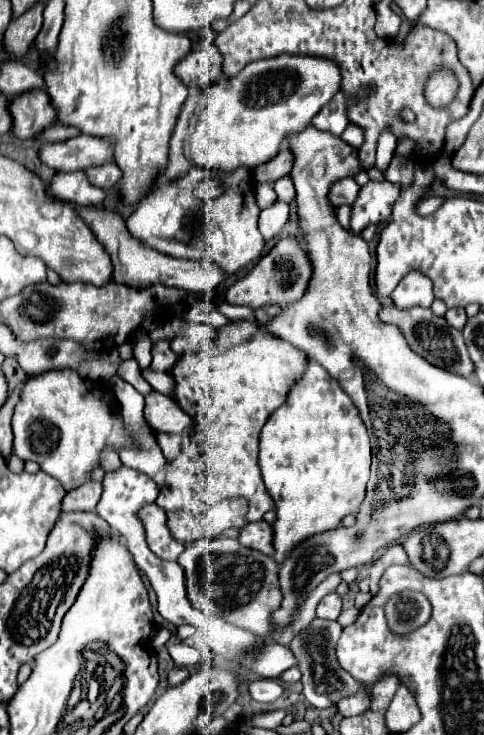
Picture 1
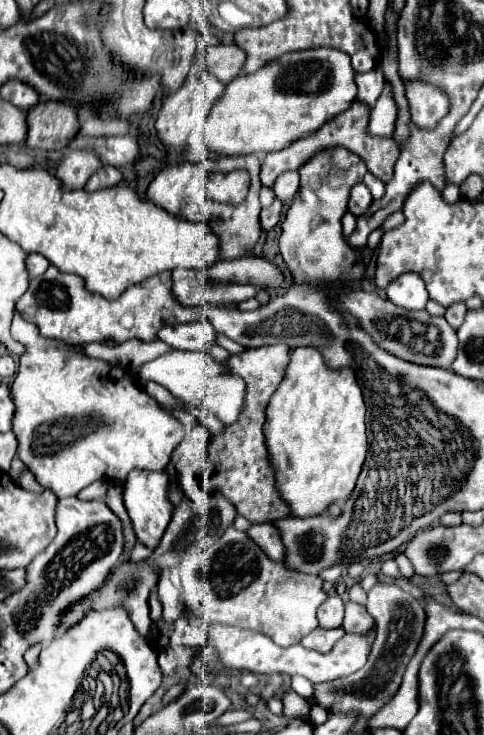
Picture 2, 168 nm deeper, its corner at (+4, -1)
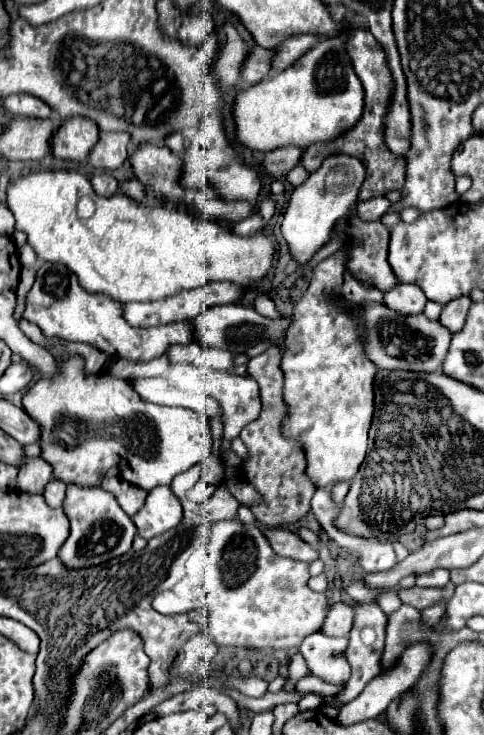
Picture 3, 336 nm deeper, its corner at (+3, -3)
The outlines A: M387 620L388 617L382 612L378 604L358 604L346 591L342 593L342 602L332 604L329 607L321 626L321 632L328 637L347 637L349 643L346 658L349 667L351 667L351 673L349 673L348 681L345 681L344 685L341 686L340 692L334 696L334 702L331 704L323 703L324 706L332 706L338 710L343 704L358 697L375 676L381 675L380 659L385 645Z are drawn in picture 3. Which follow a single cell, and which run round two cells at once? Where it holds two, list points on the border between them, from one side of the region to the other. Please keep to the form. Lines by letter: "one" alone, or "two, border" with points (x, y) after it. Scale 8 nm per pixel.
A: two, border (341, 602), (346, 603), (352, 610), (352, 624), (348, 636)

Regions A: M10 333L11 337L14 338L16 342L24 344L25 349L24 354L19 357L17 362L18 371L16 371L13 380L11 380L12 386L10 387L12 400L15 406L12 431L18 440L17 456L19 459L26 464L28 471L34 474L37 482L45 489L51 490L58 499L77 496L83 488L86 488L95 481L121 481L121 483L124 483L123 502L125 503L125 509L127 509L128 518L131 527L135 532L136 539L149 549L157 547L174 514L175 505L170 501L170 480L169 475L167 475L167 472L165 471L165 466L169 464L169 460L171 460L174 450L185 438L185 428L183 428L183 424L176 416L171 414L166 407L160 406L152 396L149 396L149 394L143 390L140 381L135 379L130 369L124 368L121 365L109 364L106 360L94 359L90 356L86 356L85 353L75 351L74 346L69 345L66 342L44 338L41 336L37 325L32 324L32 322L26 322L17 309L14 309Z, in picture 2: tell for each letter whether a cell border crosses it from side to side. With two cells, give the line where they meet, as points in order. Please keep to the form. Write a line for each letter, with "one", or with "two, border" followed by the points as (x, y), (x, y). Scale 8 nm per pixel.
A: two, border (164, 470), (147, 471), (135, 468), (127, 475), (124, 483)

